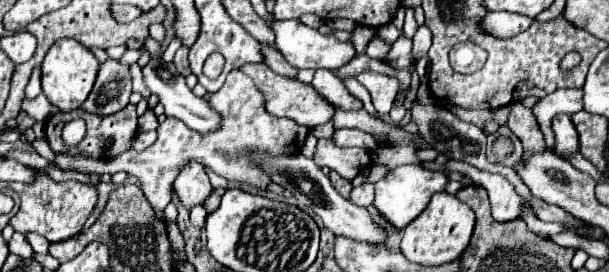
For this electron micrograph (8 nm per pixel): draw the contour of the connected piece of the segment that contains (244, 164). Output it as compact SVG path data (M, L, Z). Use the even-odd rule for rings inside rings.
M234 70L226 76L226 82L218 90L218 94L210 96L210 106L218 114L222 114L222 124L218 130L206 132L206 136L194 132L192 128L186 128L186 124L182 124L178 118L166 118L158 126L156 142L142 152L128 150L128 152L116 156L116 160L96 160L96 158L88 158L88 156L56 154L54 164L60 166L62 170L96 172L96 174L106 174L106 172L114 174L114 172L124 170L124 172L140 178L142 190L146 194L146 200L150 202L150 206L154 210L164 210L166 204L170 202L168 194L172 190L172 182L176 180L178 172L188 162L199 162L210 170L214 170L218 176L224 176L228 180L246 182L246 184L252 184L254 188L266 190L272 180L270 180L270 176L266 176L266 172L262 172L262 168L258 168L258 164L254 164L254 160L250 160L250 152L258 150L258 152L266 152L270 156L282 156L282 154L292 156L298 150L302 150L302 146L304 146L308 128L294 124L294 120L276 118L276 116L266 114L264 96L258 92L256 84L242 70Z

